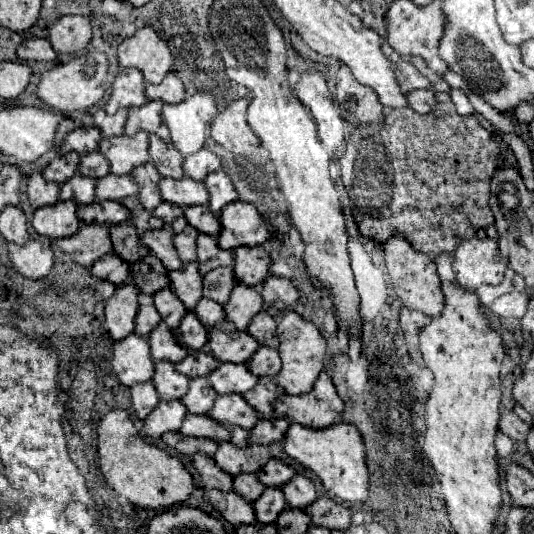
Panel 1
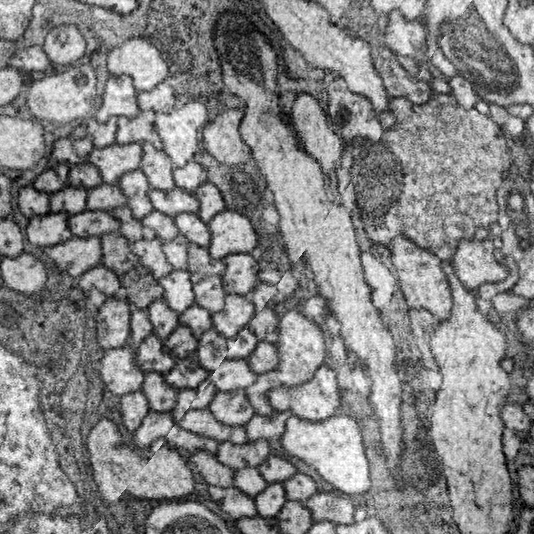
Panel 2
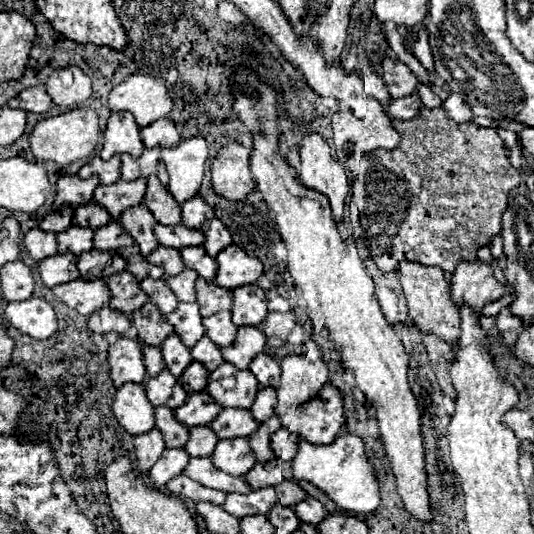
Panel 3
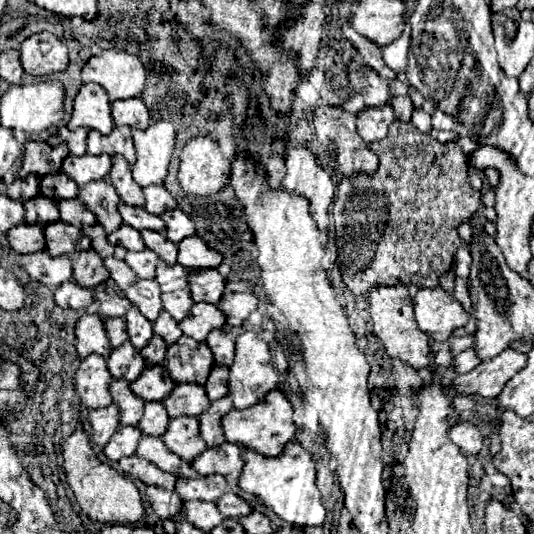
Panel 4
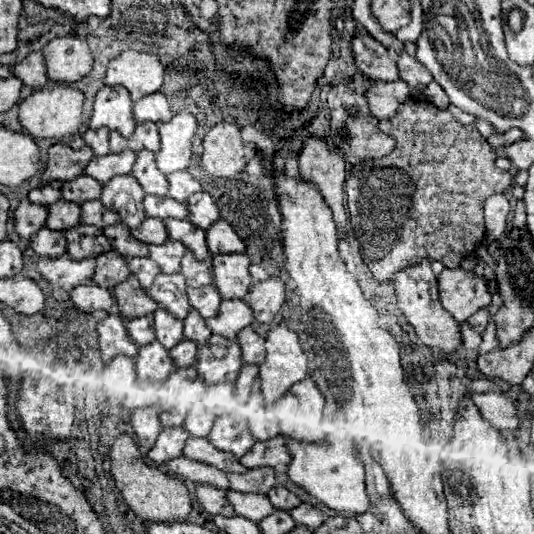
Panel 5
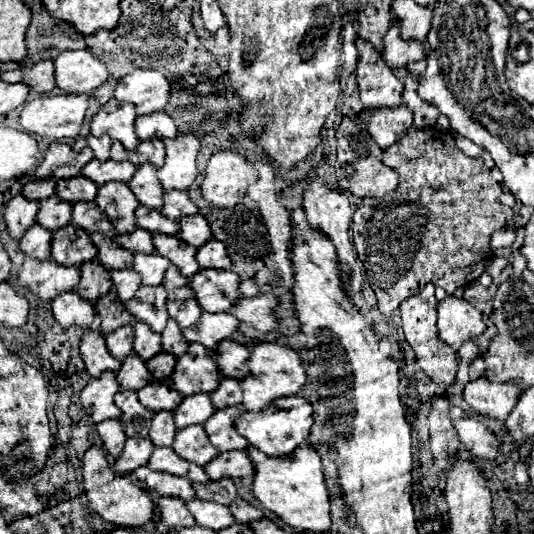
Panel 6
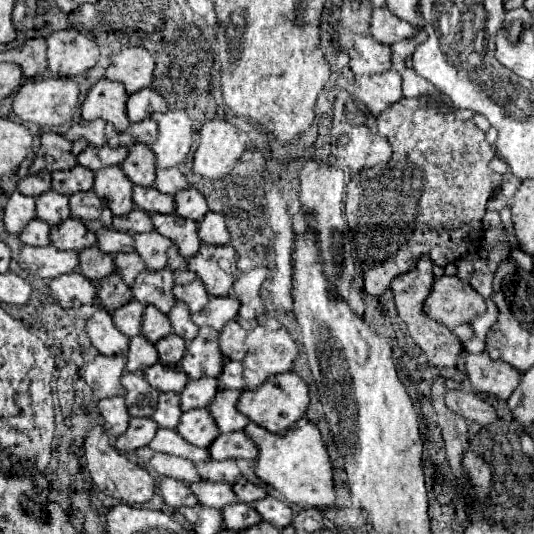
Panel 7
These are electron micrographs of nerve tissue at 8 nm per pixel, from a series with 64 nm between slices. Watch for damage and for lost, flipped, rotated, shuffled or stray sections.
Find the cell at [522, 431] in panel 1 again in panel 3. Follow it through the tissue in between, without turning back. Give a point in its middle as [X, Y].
[521, 421]

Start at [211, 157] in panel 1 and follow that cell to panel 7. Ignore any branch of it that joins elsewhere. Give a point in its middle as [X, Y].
[171, 181]

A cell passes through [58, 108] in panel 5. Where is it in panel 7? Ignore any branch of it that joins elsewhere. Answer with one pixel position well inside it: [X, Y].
[51, 103]

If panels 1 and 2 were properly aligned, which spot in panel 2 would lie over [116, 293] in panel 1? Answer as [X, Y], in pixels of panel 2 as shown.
[111, 300]

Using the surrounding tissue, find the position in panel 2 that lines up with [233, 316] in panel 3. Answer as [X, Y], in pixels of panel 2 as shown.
[219, 285]

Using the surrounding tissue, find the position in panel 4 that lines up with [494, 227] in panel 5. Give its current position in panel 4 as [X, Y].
[464, 251]

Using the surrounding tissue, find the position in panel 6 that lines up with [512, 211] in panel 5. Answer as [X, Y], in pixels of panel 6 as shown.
[516, 243]

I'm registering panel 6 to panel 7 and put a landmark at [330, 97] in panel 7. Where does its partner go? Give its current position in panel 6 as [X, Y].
[336, 133]

